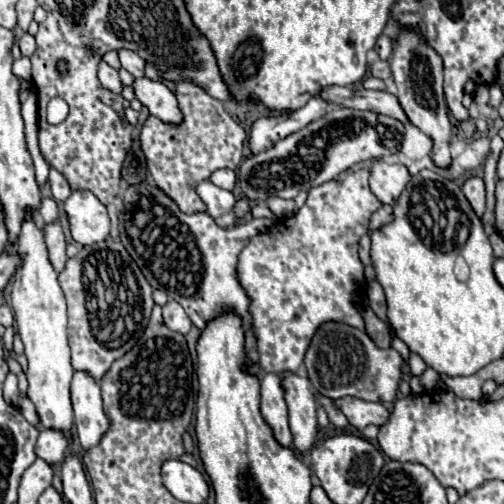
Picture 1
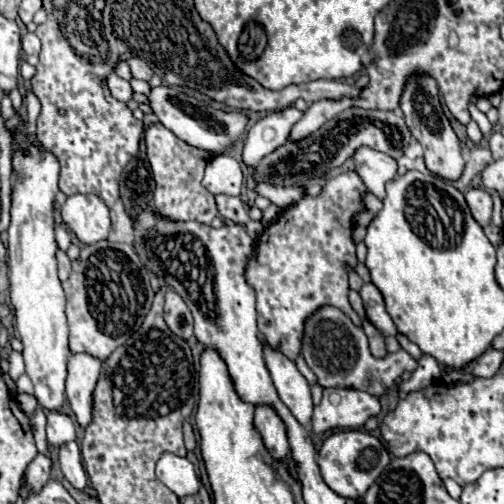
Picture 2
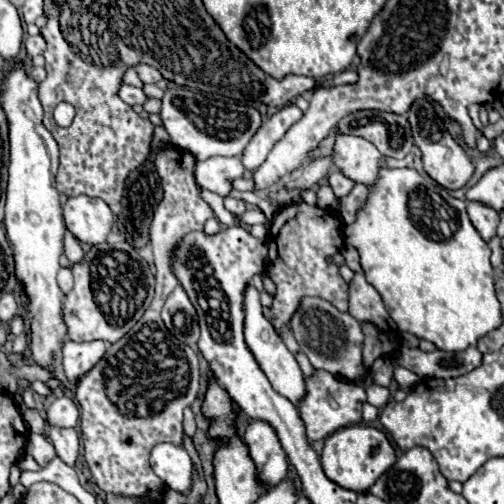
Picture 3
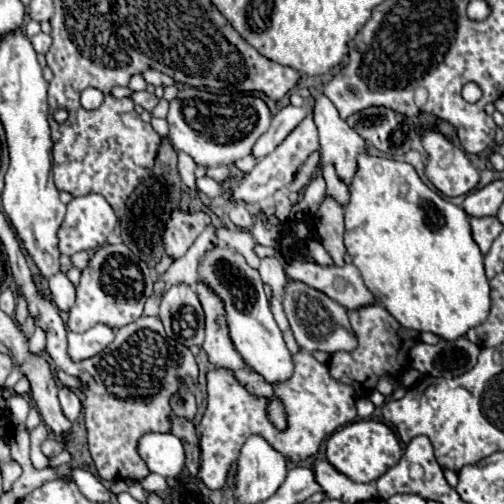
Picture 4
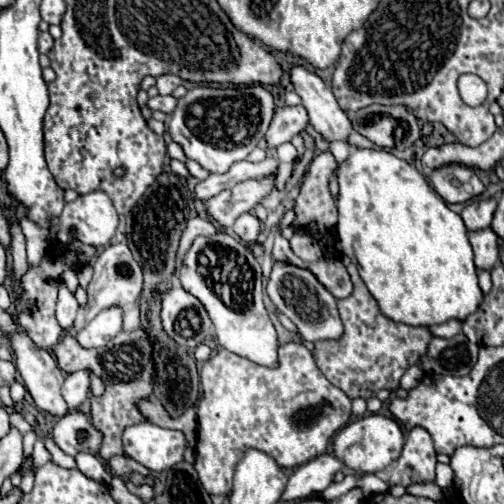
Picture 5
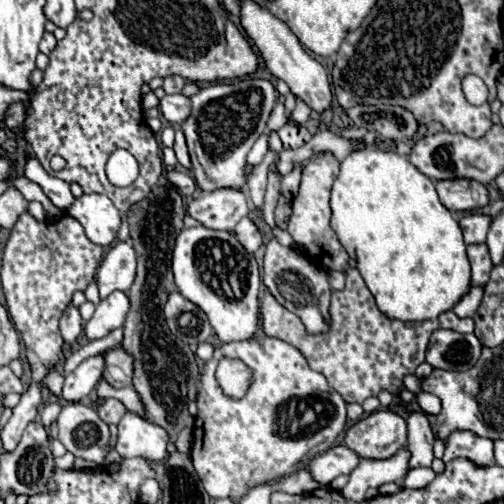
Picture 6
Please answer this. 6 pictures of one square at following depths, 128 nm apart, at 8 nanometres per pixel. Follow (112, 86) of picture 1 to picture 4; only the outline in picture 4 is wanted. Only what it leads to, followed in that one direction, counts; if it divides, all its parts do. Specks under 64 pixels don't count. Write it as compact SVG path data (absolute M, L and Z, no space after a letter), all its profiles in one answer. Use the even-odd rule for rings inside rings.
M142 90L142 92L132 92L130 98L134 100L134 104L140 104L144 110L152 110L152 108L158 104L158 98L156 98L154 94L146 92L146 90Z

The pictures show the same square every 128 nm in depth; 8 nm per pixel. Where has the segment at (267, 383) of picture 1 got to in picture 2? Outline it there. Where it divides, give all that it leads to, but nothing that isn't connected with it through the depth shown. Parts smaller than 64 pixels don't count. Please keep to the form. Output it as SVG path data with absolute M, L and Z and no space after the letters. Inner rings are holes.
M258 404L256 406L256 416L254 416L254 426L262 434L264 444L270 450L272 458L284 460L290 452L290 444L288 444L286 424L276 414L276 410L268 404Z

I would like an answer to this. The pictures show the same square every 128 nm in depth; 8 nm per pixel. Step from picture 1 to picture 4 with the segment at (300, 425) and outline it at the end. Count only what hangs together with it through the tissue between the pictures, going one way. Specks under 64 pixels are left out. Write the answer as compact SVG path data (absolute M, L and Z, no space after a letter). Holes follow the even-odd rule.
M216 246L200 262L198 274L200 274L200 280L204 280L206 284L212 284L212 288L216 288L220 296L224 296L232 342L236 344L236 350L246 360L246 364L250 364L256 372L260 372L270 384L280 384L290 380L294 374L294 362L292 362L290 350L286 348L282 332L276 320L272 318L258 270L250 268L236 250L228 246Z

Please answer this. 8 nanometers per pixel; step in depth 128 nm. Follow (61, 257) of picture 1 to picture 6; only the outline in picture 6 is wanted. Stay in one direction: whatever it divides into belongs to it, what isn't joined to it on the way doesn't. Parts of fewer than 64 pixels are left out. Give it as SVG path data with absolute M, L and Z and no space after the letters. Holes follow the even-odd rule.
M68 304L68 308L64 310L64 314L60 318L60 332L68 344L72 344L78 338L78 334L82 332L82 318L74 304Z

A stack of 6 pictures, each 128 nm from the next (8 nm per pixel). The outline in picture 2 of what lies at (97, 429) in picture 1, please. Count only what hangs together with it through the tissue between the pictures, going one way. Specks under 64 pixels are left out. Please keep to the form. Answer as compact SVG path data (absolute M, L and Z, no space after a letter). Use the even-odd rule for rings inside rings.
M72 354L68 360L66 396L76 422L86 428L94 418L94 388L100 376L100 360L88 354Z

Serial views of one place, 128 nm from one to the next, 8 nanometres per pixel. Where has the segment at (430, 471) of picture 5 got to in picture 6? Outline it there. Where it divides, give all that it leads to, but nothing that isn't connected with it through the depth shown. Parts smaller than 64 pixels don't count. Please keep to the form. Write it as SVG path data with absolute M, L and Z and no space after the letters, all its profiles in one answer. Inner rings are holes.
M412 412L408 416L408 444L406 450L410 452L408 468L428 468L432 466L434 434L432 428L422 412Z

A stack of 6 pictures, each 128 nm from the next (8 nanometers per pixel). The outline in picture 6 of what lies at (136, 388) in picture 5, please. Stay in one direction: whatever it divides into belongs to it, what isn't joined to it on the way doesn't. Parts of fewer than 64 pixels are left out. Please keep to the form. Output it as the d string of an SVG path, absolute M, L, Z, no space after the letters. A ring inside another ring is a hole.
M122 344L102 352L104 356L104 380L114 388L132 386L134 378L134 356L124 350ZM106 400L98 406L98 416L106 422L106 424L118 424L120 418L126 414L126 406L118 400Z

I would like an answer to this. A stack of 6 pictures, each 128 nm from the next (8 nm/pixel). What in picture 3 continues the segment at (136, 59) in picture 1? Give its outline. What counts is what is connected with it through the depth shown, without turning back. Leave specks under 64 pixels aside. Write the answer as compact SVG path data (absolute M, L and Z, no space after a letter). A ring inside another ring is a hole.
M138 64L138 66L136 66L136 72L138 72L138 76L140 76L140 80L142 80L144 84L148 84L148 82L156 84L158 80L162 80L162 74L160 74L156 68L148 66L148 64Z

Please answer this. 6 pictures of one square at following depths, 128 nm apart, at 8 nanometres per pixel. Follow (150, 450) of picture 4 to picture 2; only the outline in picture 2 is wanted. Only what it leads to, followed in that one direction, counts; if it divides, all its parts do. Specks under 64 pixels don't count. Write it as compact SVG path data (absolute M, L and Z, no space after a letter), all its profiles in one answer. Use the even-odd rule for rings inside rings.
M170 452L162 454L162 458L156 464L156 476L160 482L164 482L178 498L192 496L200 490L200 480L194 472L194 466L190 460L174 456Z

